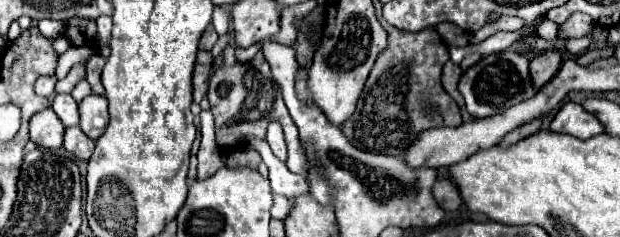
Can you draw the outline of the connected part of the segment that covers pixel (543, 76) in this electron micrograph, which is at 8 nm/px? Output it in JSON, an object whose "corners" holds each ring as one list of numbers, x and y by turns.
{"corners":[[557,50,535,54,535,58,531,58,531,64,529,64,533,82,537,82,537,86,543,88,557,74,559,66,561,66,561,54]]}

